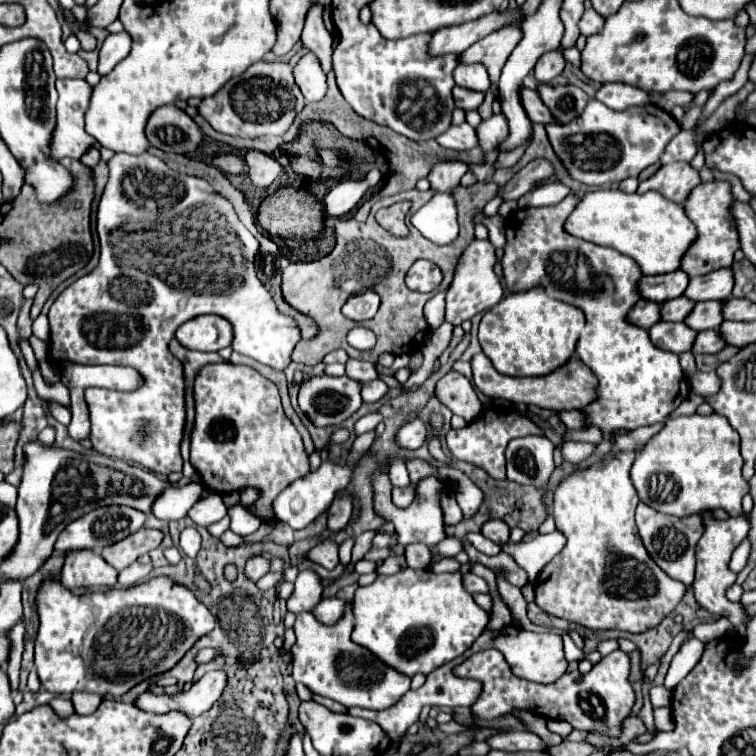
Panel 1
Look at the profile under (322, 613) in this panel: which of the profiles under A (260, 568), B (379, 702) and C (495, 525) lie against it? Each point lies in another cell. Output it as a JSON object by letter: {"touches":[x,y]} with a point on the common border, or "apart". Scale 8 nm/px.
{"A":"apart","B":{"touches":[323,622]},"C":"apart"}

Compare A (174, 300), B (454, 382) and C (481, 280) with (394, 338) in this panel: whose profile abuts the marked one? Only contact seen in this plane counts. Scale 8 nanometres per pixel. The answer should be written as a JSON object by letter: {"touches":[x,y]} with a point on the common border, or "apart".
{"A":{"touches":[293,348]},"B":"apart","C":{"touches":[457,263]}}

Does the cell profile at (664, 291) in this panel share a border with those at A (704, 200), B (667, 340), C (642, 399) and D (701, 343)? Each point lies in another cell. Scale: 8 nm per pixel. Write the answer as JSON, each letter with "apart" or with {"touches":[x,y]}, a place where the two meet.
{"A":{"touches":[685,273]},"B":"apart","C":{"touches":[636,287]},"D":"apart"}

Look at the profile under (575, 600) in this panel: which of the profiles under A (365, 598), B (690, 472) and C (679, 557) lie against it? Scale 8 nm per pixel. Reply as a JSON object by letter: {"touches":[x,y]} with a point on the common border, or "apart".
{"A":"apart","B":{"touches":[632,479]},"C":{"touches":[649,554]}}

